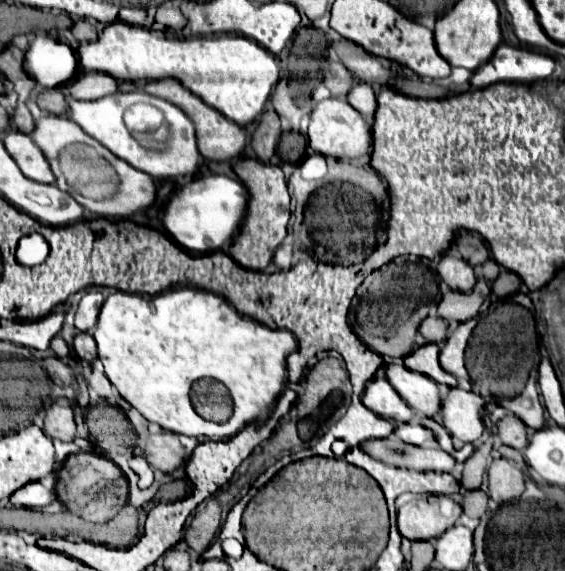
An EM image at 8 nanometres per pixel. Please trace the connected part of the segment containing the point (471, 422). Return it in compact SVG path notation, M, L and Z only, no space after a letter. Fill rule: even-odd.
M451 388L441 402L443 426L451 432L455 440L475 442L483 434L483 406L485 400L479 394Z

